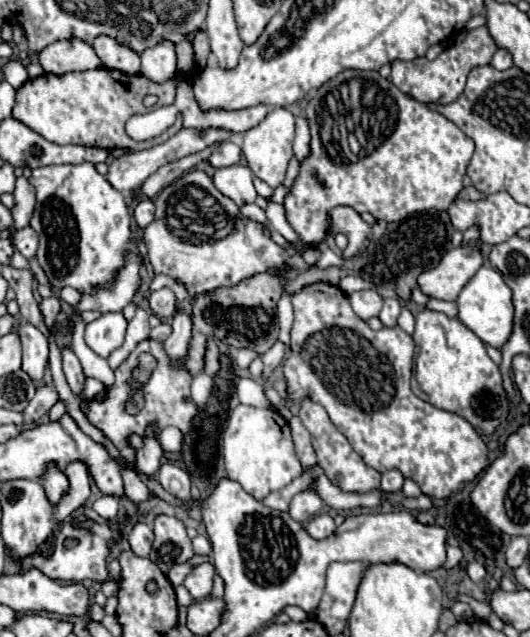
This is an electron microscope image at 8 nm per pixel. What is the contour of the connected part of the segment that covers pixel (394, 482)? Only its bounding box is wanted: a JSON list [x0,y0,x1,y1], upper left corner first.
[382,469,404,493]

